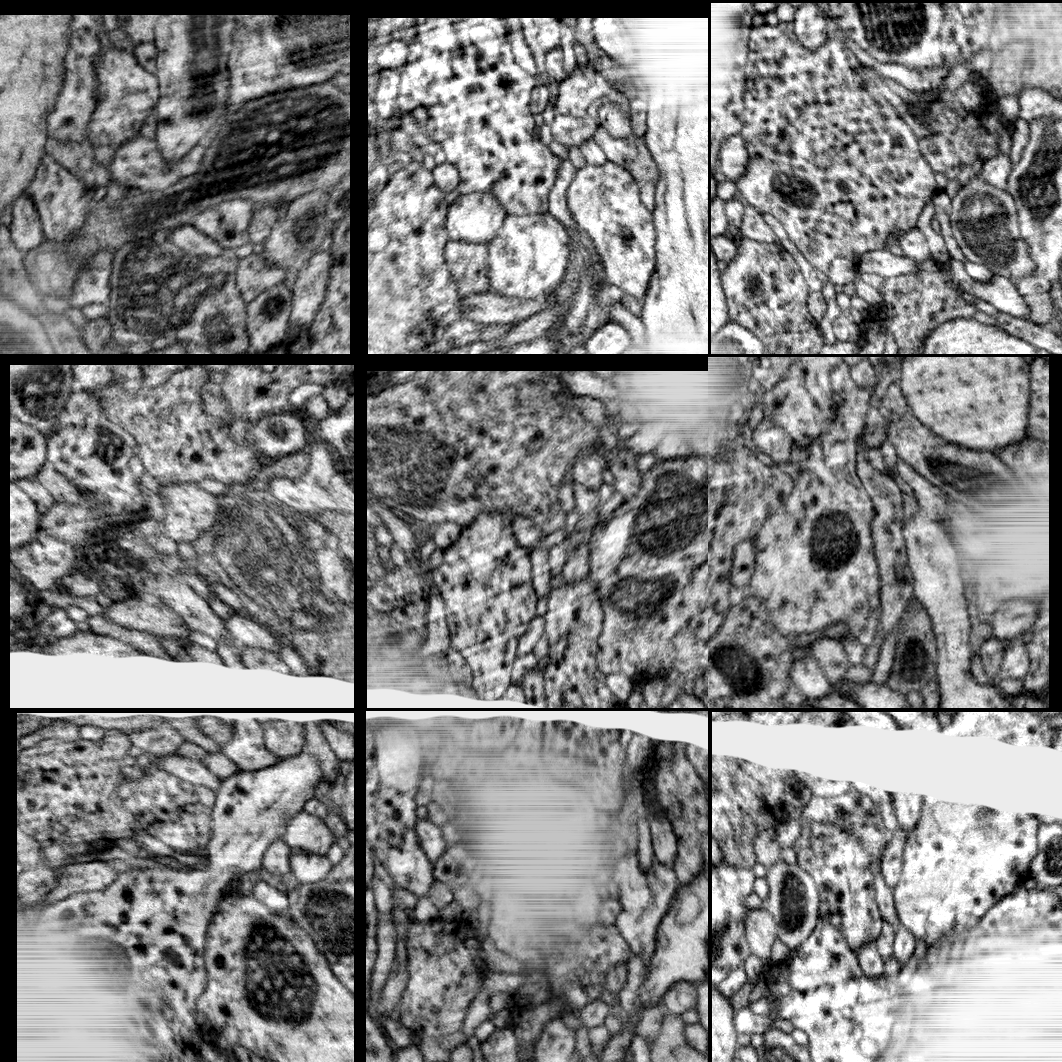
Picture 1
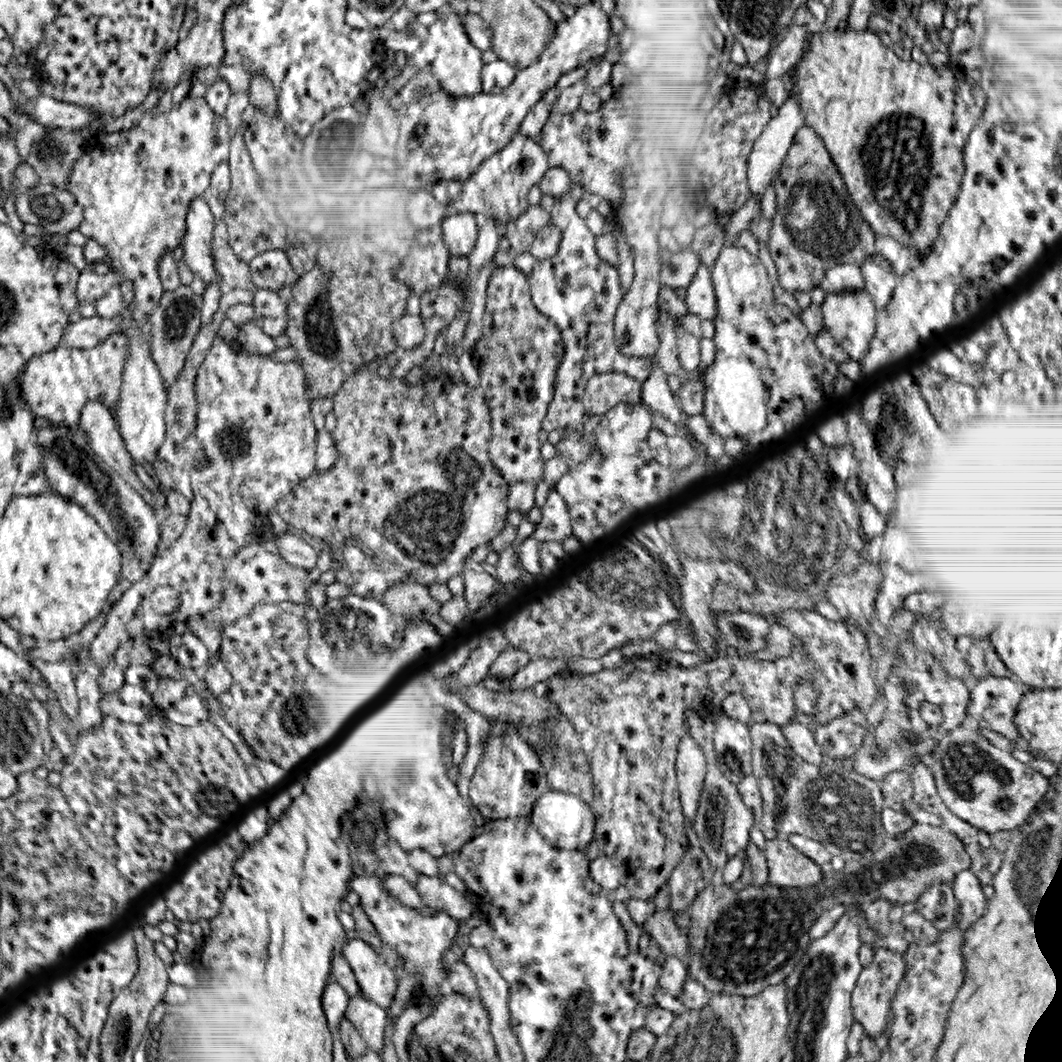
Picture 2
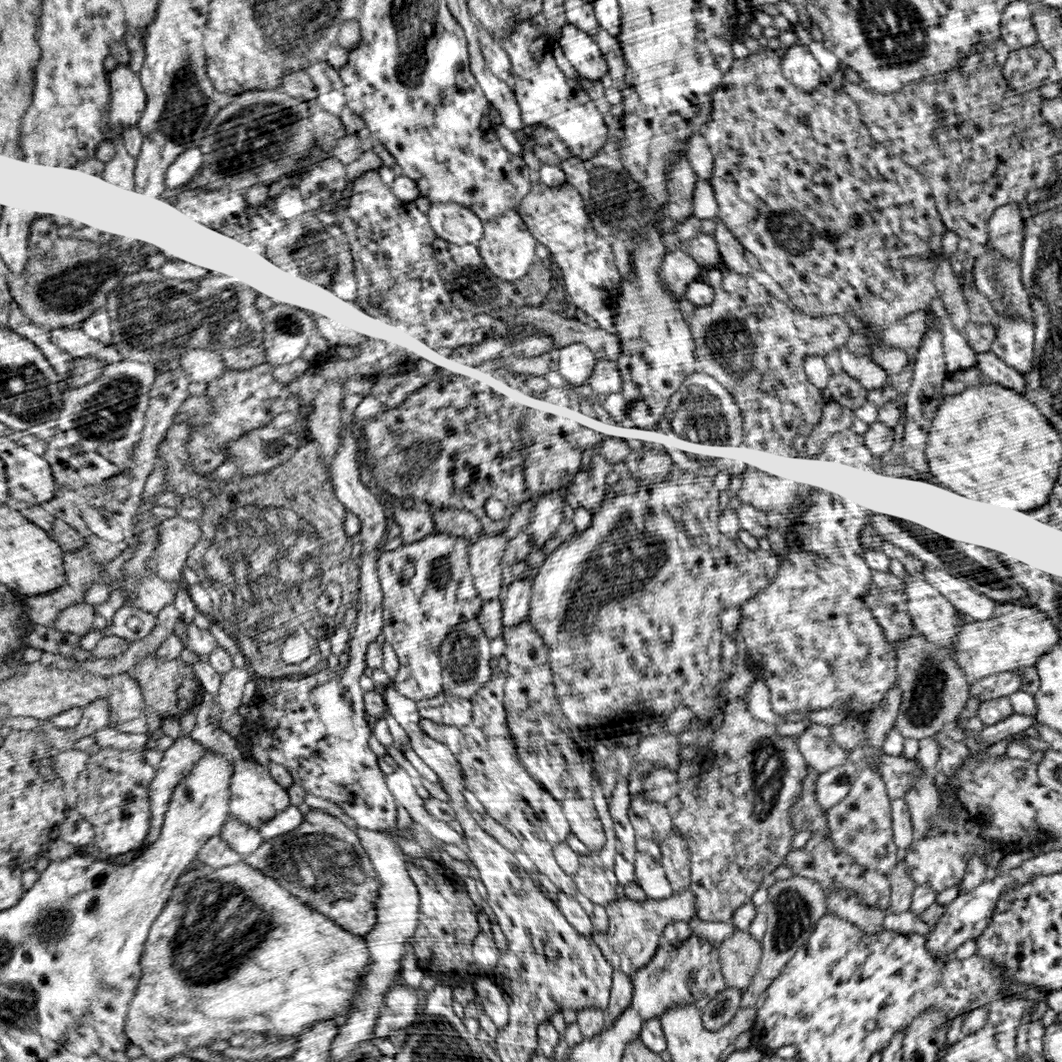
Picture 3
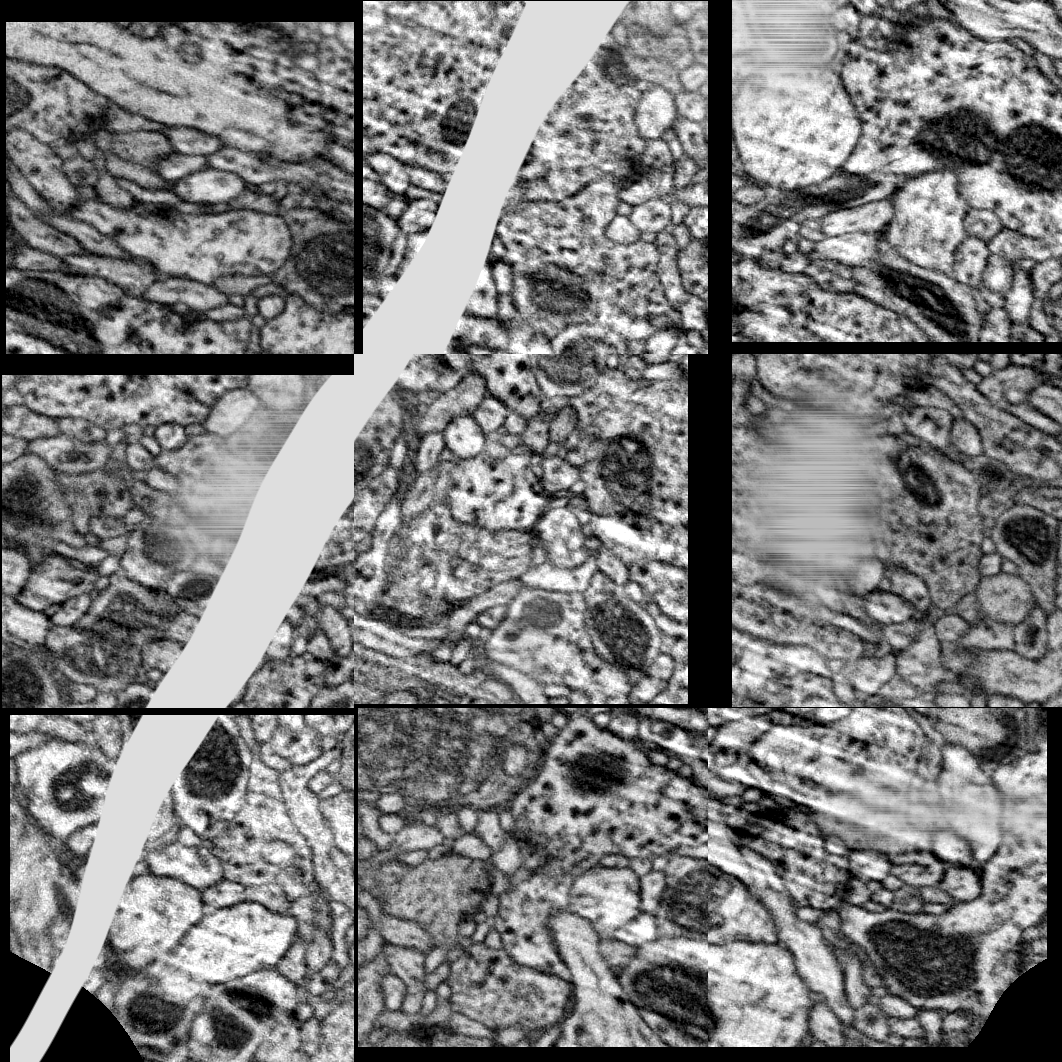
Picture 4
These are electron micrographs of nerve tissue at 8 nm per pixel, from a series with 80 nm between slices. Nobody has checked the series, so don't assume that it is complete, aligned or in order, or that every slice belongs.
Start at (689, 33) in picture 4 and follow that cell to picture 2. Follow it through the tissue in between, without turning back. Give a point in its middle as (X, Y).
(1, 665)

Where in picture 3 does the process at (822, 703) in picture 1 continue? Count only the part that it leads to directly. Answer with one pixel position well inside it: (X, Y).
(901, 774)

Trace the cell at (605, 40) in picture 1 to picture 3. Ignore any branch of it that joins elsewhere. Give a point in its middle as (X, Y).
(583, 52)

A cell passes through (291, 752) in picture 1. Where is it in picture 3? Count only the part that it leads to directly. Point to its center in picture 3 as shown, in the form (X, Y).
(231, 693)

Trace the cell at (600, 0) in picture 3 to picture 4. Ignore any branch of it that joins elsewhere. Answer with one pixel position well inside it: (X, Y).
(185, 140)

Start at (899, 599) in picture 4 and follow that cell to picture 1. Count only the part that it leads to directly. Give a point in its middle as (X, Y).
(664, 838)

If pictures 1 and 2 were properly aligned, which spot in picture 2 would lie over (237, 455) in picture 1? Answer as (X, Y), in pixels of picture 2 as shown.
(782, 629)

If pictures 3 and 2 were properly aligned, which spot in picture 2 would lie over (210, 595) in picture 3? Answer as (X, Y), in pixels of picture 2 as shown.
(834, 516)

